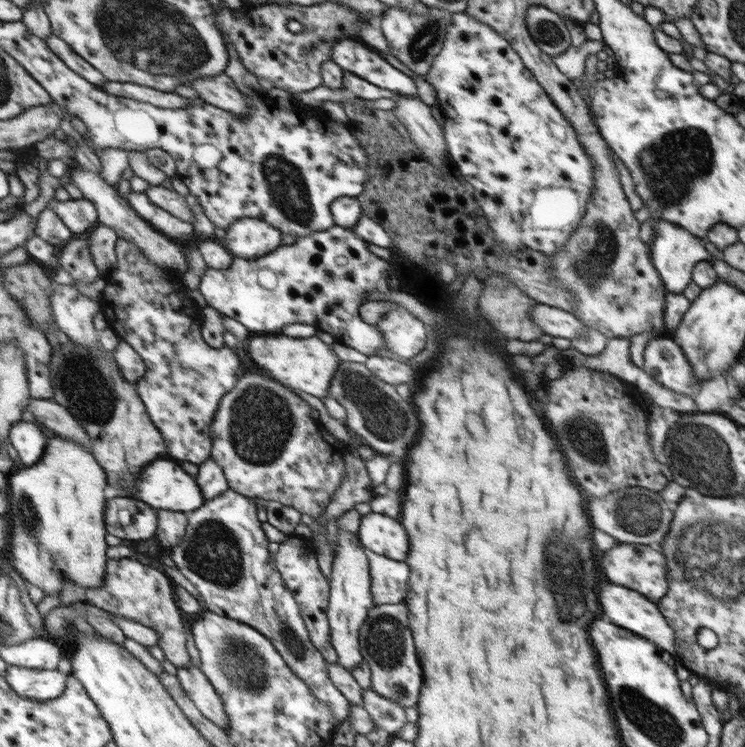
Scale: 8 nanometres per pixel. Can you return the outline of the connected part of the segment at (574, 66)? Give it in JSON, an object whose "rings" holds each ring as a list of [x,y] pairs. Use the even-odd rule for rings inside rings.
{"rings":[[[587,40],[582,45],[570,45],[562,54],[553,56],[553,61],[570,80],[580,79],[585,74],[585,62],[589,54],[596,54],[604,48],[602,40]]]}

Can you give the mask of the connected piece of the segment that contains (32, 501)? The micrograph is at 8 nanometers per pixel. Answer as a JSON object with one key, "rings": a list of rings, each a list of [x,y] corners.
{"rings":[[[55,436],[50,440],[50,445],[46,449],[46,455],[44,459],[41,459],[39,464],[29,467],[26,470],[22,470],[17,474],[10,476],[9,485],[12,488],[11,499],[11,513],[12,524],[12,549],[7,552],[13,566],[23,575],[23,578],[35,584],[37,587],[43,589],[43,592],[50,596],[50,598],[62,598],[62,594],[66,594],[66,581],[73,581],[84,587],[86,590],[90,588],[101,588],[106,584],[106,575],[108,575],[108,527],[106,522],[106,512],[108,512],[108,498],[106,498],[106,488],[108,488],[109,475],[106,473],[106,468],[102,467],[102,464],[98,461],[97,455],[93,452],[93,449],[86,447],[82,444],[78,444],[69,439],[64,439],[62,436]]]}

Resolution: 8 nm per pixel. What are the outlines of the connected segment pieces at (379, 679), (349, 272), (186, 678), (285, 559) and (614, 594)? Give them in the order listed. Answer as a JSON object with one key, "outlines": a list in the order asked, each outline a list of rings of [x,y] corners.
{"outlines":[[[[405,600],[398,604],[376,604],[361,626],[360,643],[363,660],[371,668],[371,689],[388,700],[394,700],[402,708],[417,706],[423,683],[423,670],[413,643],[413,631],[409,624],[409,612]]],[[[332,226],[326,232],[314,233],[310,238],[300,238],[294,246],[282,246],[266,258],[246,260],[238,256],[230,268],[210,267],[202,277],[200,290],[210,306],[252,328],[254,332],[276,332],[294,323],[313,324],[318,331],[332,334],[336,341],[344,342],[346,346],[368,357],[374,356],[378,350],[385,348],[385,336],[378,326],[371,325],[362,318],[359,308],[366,296],[376,290],[378,282],[394,270],[394,266],[372,253],[366,243],[355,232],[350,232],[350,229]]],[[[192,664],[180,666],[178,676],[183,688],[198,705],[200,711],[225,731],[231,730],[232,723],[230,716],[226,714],[224,699],[219,695],[218,689],[204,670]]],[[[294,533],[288,537],[288,540],[280,544],[280,550],[275,558],[278,571],[282,572],[286,584],[297,595],[314,646],[321,651],[329,663],[336,663],[338,653],[333,646],[333,635],[328,617],[329,593],[332,592],[332,586],[318,568],[318,541],[315,541],[314,537],[302,537],[302,534]]],[[[606,582],[606,586],[602,586],[602,610],[606,610],[610,622],[618,622],[618,626],[626,626],[634,634],[654,638],[656,646],[674,656],[673,627],[666,622],[665,615],[656,608],[656,604],[646,600],[642,594]]]]}

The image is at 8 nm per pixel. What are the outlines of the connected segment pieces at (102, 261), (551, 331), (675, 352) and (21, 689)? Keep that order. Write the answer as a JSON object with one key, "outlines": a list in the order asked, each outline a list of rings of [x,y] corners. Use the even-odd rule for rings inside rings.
{"outlines":[[[[100,223],[92,229],[86,240],[93,244],[93,251],[98,266],[101,268],[102,278],[108,278],[114,272],[114,267],[119,263],[117,244],[119,235],[116,230]]],[[[546,303],[533,305],[529,314],[545,334],[553,337],[571,340],[582,337],[587,329],[585,323],[578,320],[572,312],[548,306]]],[[[656,336],[648,341],[643,357],[642,369],[657,383],[688,396],[694,396],[700,390],[700,384],[697,384],[698,380],[693,376],[691,364],[673,337]]],[[[14,665],[7,667],[6,675],[18,694],[38,701],[60,698],[69,686],[69,676],[58,669],[42,670]]]]}

